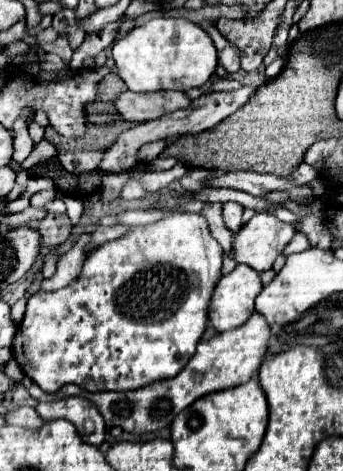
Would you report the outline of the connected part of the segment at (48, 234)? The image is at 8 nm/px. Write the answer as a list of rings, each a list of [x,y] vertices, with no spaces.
[[[49,213],[37,223],[37,231],[41,235],[41,247],[57,247],[63,245],[71,235],[71,221],[65,213]]]

